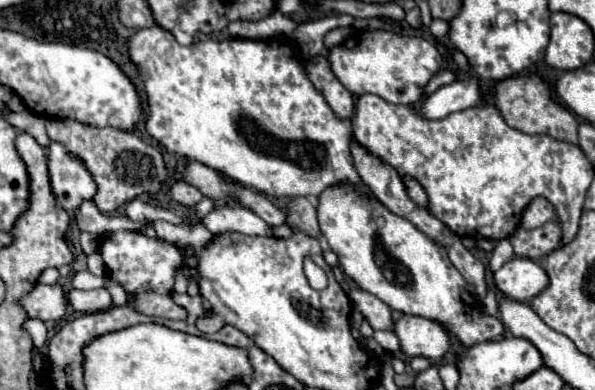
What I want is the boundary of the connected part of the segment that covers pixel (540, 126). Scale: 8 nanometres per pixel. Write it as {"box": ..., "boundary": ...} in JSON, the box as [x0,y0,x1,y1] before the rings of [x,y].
{"box":[490,75,578,143],"boundary":[[[536,75],[506,79],[506,81],[498,83],[496,97],[490,103],[496,105],[502,113],[502,117],[506,119],[506,123],[510,127],[518,129],[518,131],[524,131],[524,133],[530,133],[530,135],[544,133],[544,135],[550,135],[554,139],[578,143],[578,121],[576,121],[576,117],[566,107],[562,107],[560,103],[554,103],[550,99],[550,91],[548,91],[546,83]]]}

